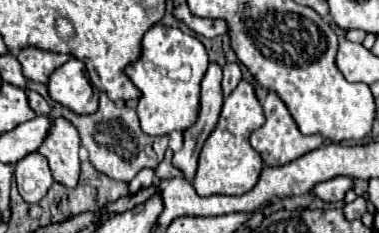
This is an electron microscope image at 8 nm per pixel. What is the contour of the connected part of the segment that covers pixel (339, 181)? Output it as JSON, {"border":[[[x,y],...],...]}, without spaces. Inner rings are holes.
{"border":[[[336,176],[332,180],[326,180],[326,182],[320,182],[314,186],[314,194],[324,200],[324,202],[330,202],[330,204],[336,204],[336,202],[342,202],[346,192],[354,188],[354,180],[348,178],[348,176]]]}

